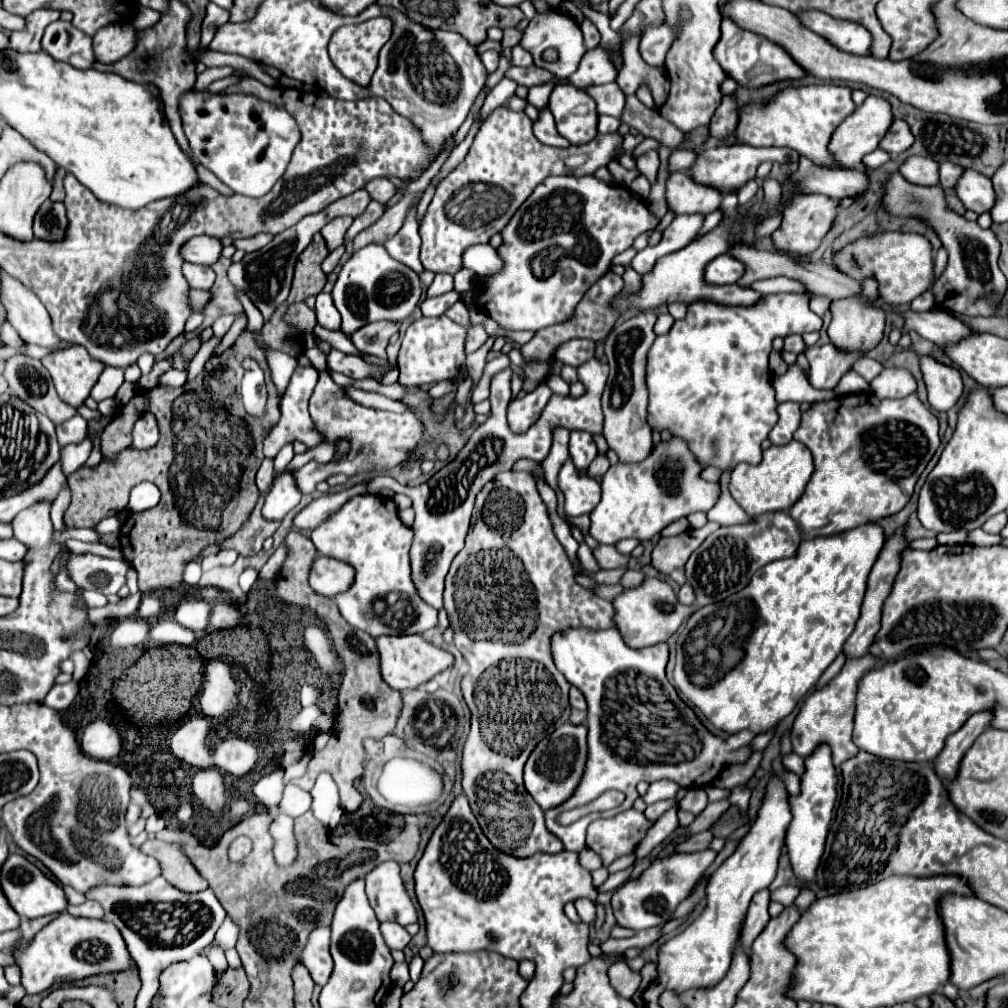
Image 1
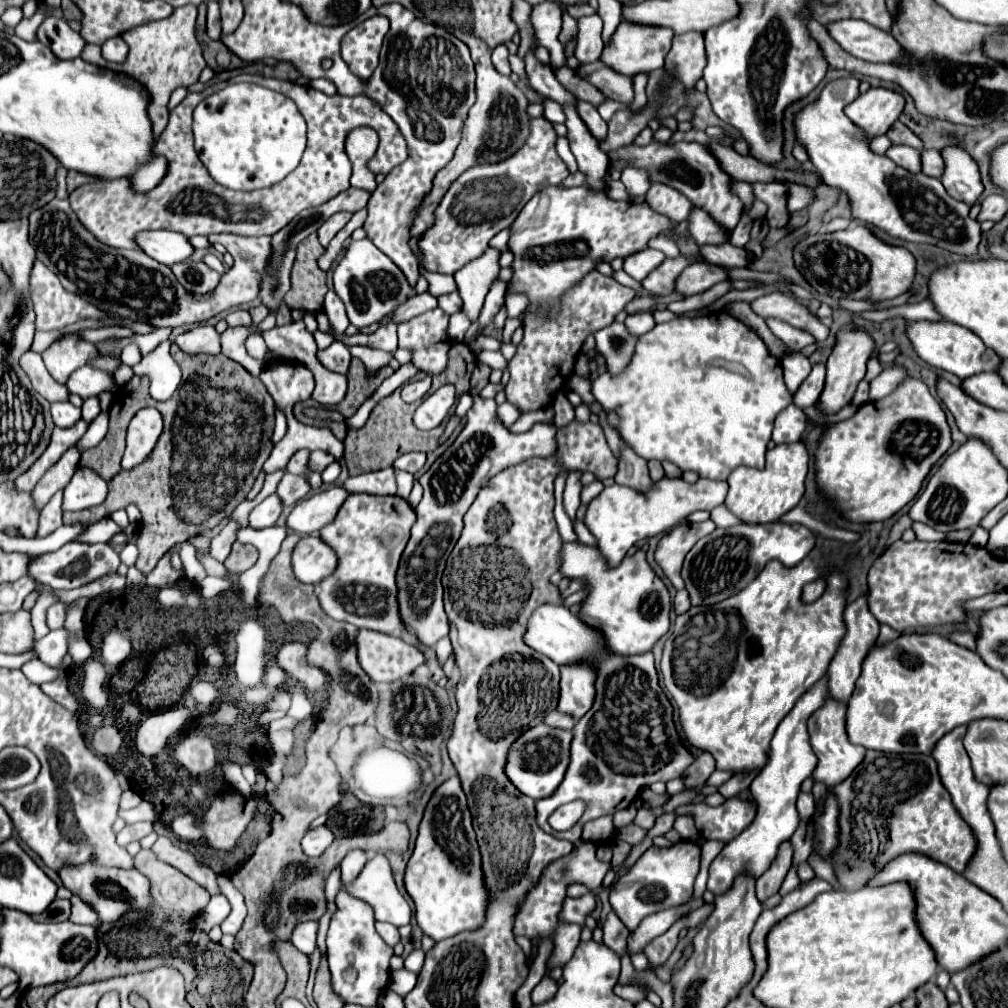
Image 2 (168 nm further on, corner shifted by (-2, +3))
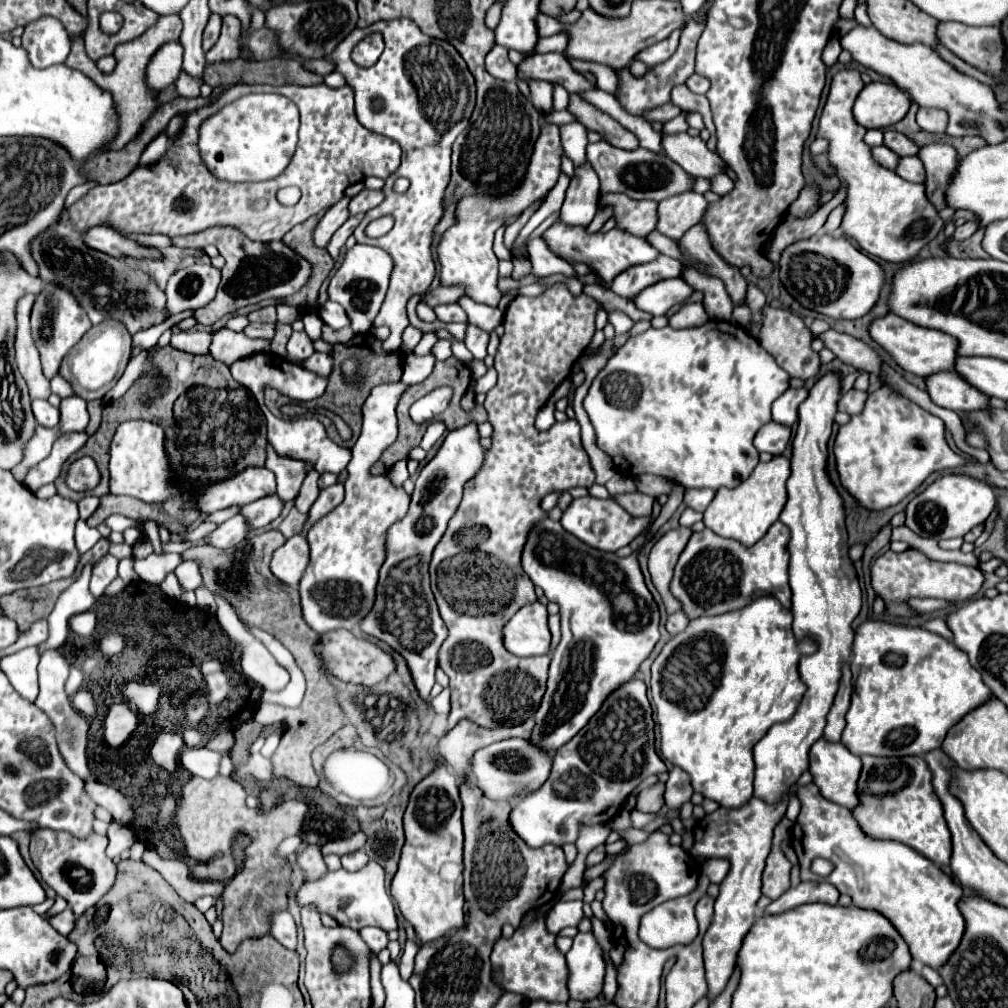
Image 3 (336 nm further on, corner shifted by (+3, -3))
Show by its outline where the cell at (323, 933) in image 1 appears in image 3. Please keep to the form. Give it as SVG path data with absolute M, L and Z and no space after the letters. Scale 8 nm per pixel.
M279 912L273 916L271 936L277 938L289 950L297 948L297 924L289 912Z

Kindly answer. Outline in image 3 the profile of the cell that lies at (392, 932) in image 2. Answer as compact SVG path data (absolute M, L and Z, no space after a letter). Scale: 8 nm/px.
M367 926L367 928L361 928L359 934L361 934L363 942L369 946L369 950L371 950L373 954L379 954L379 952L381 952L383 948L387 948L387 944L389 944L389 938L387 938L387 932L385 932L385 930Z

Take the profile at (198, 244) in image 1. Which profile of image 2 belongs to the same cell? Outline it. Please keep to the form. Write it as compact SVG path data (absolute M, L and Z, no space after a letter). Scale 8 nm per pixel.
M142 230L134 242L144 254L166 266L184 262L194 250L184 234L172 230Z

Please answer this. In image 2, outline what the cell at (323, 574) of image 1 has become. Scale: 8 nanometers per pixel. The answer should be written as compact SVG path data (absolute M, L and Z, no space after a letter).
M304 536L292 550L294 576L304 584L316 584L336 568L336 554L318 536Z

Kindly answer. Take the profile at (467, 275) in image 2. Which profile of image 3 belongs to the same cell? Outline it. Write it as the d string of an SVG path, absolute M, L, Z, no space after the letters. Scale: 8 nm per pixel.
M533 204L533 206L529 206L511 226L507 226L507 232L505 232L505 246L511 250L513 248L513 244L515 244L515 240L517 240L517 236L519 236L519 232L521 232L521 228L525 226L525 222L531 218L531 214L537 210L537 204Z

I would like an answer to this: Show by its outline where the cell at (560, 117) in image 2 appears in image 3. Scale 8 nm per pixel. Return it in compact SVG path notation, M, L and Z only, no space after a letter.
M581 122L561 124L561 144L567 156L573 160L575 166L581 166L585 160L585 146L587 146L587 128L583 128Z

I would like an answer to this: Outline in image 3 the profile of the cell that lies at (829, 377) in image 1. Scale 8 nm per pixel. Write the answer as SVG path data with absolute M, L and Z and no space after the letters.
M789 388L773 402L773 420L793 426L797 422L797 408L807 398L807 388Z

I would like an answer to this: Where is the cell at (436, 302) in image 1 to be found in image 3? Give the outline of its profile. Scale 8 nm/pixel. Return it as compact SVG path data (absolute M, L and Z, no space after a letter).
M443 304L435 308L435 314L441 322L465 322L467 314L459 304Z

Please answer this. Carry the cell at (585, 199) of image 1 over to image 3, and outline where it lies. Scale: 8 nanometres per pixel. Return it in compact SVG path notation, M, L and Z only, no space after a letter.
M559 218L545 230L543 240L547 242L547 248L551 252L555 252L557 256L561 256L570 264L576 261L591 266L595 272L601 274L601 278L605 282L611 282L615 278L615 274L627 270L629 266L645 264L645 262L651 262L651 260L655 260L659 256L659 250L655 246L651 246L649 240L643 238L643 236L635 236L635 234L631 234L627 230L621 230L621 228L591 234L591 232L587 232L587 228L567 226Z

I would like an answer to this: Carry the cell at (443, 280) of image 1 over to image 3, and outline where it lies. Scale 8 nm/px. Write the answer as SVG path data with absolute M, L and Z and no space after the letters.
M469 296L459 298L459 304L465 308L465 312L469 316L469 324L473 324L485 332L493 332L503 322L503 314L497 306L473 302Z

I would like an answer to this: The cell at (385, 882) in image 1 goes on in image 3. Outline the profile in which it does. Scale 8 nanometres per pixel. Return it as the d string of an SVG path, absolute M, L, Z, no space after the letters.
M371 860L365 868L357 872L345 872L343 868L337 872L327 872L325 878L317 882L303 884L301 890L297 892L299 904L317 904L319 912L331 914L341 926L349 926L353 930L359 930L363 926L377 926L383 928L385 932L397 930L397 916L395 916L395 906L391 896L385 890L383 882L383 868Z

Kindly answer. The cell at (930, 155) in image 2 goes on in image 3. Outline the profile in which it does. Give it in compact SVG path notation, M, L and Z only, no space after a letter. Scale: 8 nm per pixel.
M905 156L899 160L899 166L895 170L903 180L907 182L923 182L925 172L923 172L923 162L917 156Z

